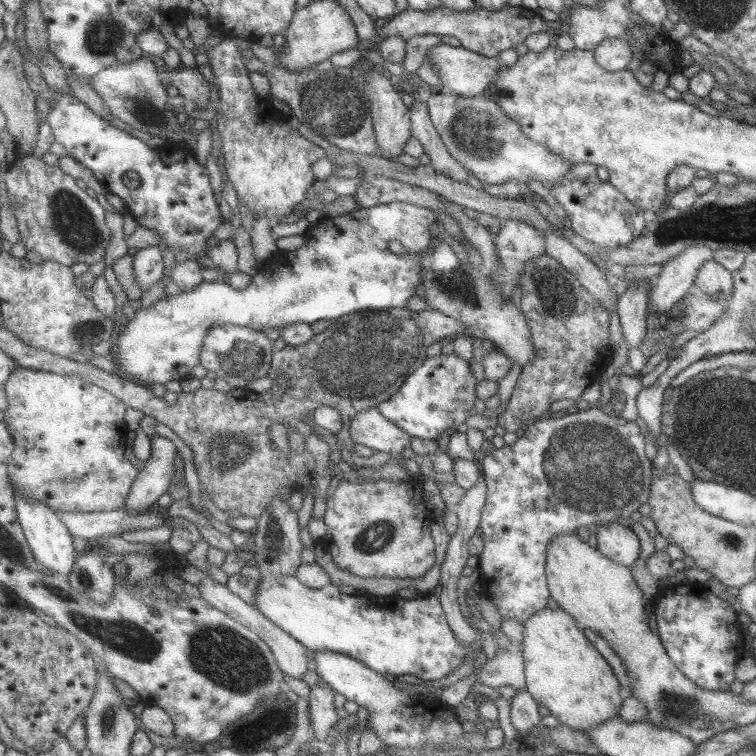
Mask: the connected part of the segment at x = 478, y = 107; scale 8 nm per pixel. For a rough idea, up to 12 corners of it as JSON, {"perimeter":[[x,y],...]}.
{"perimeter":[[424,97],[447,152],[482,184],[571,168],[523,135],[495,101]]}

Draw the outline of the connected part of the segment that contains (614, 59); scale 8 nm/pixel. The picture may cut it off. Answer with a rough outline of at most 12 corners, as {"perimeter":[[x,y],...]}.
{"perimeter":[[622,38],[603,39],[593,50],[607,72],[625,69],[632,50]]}

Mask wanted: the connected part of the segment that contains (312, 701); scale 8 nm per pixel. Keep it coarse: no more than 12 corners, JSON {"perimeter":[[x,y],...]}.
{"perimeter":[[321,679],[307,699],[315,738],[325,741],[341,720],[336,691]]}

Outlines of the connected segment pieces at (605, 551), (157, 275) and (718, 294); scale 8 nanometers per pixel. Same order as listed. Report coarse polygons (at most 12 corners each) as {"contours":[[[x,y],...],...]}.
{"contours":[[[625,521],[599,525],[596,549],[630,567],[639,540]],[[159,246],[141,249],[133,261],[145,293],[166,275]],[[711,258],[693,289],[711,301],[731,297],[732,273]]]}

